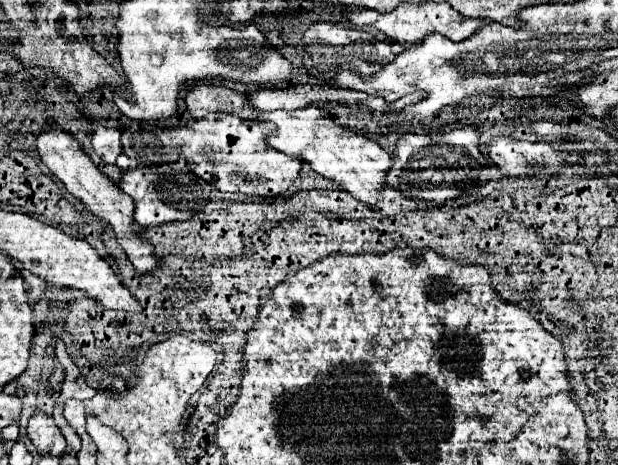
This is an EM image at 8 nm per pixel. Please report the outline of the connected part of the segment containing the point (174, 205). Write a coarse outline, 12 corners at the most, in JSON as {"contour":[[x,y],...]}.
{"contour":[[174,164],[128,170],[118,188],[142,228],[186,220],[208,202],[206,180]]}

